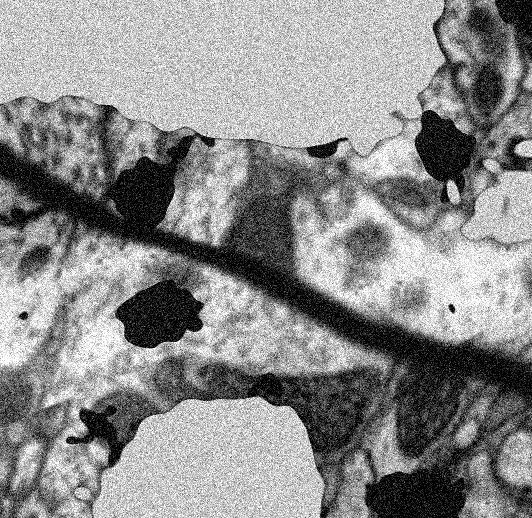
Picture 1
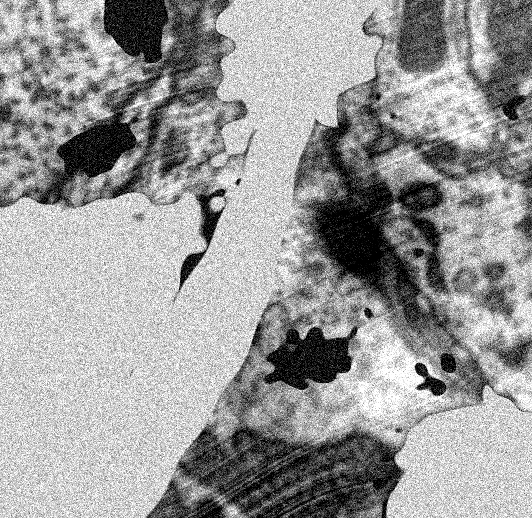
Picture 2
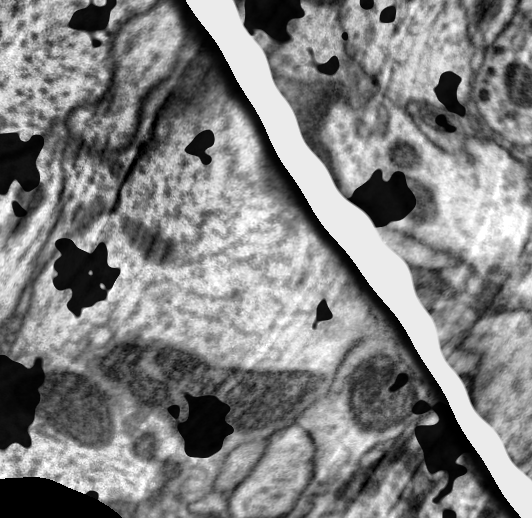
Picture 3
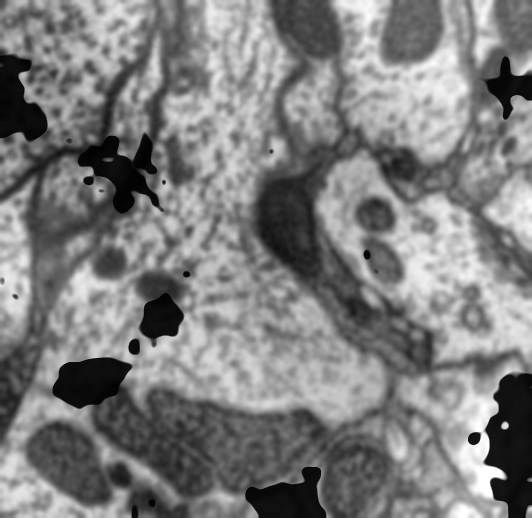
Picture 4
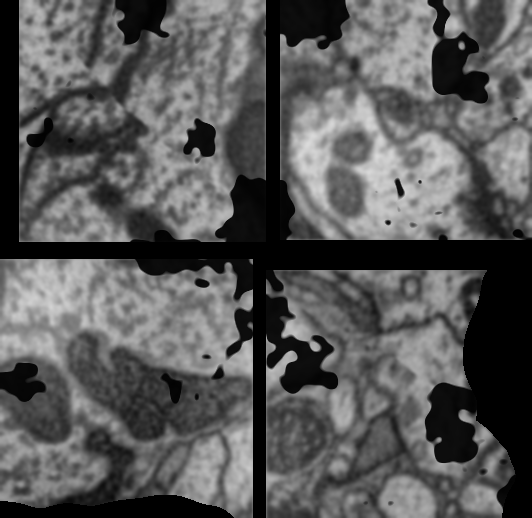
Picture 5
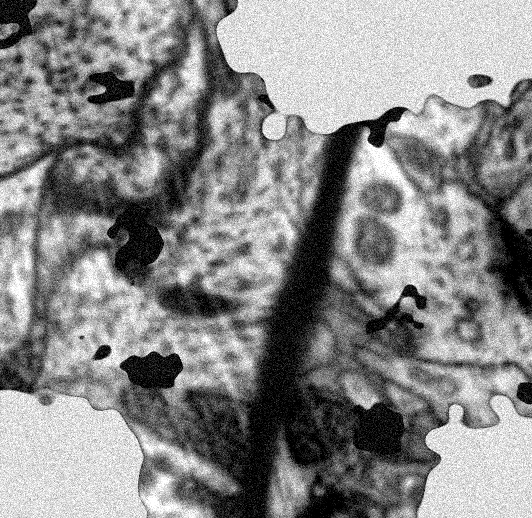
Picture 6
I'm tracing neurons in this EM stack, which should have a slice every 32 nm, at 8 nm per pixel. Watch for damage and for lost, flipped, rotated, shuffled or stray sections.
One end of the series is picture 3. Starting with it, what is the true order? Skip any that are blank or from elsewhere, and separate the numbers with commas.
3, 1, 5, 6, 4, 2

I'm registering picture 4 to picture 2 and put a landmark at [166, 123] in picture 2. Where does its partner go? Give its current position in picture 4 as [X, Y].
[165, 116]

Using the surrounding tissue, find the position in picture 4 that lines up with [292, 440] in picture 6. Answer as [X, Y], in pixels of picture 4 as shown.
[331, 486]

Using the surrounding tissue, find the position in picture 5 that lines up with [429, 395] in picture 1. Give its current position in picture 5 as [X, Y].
[296, 423]

